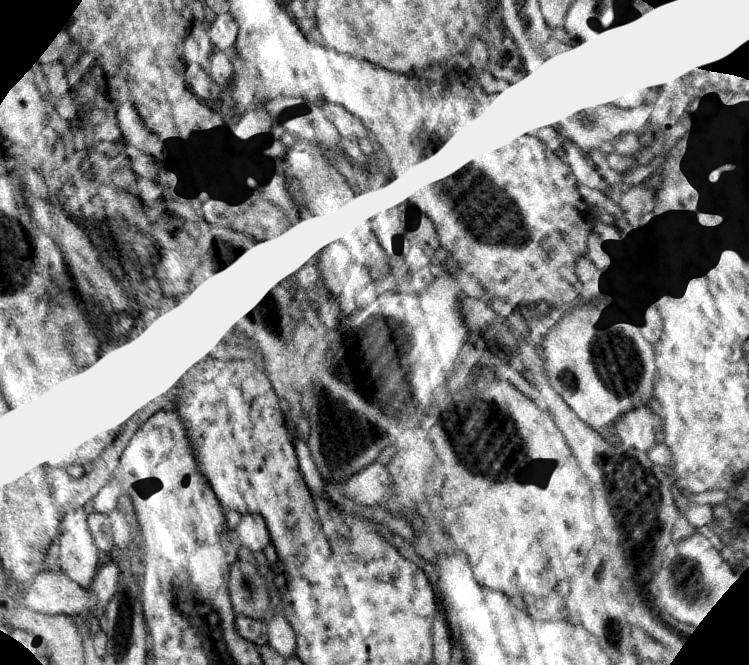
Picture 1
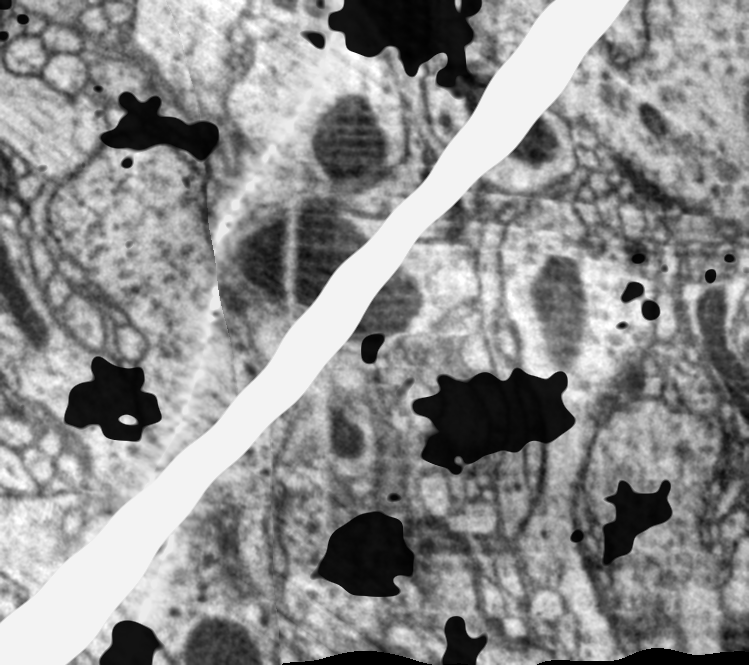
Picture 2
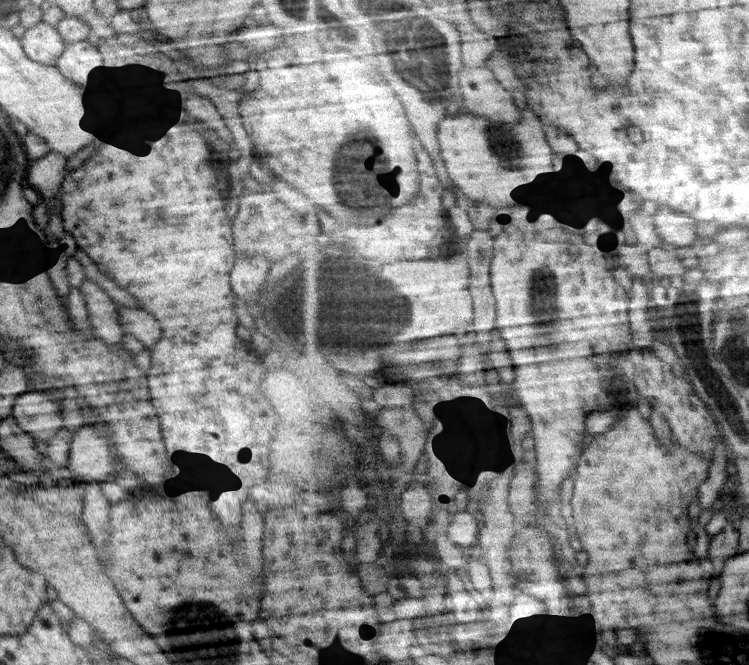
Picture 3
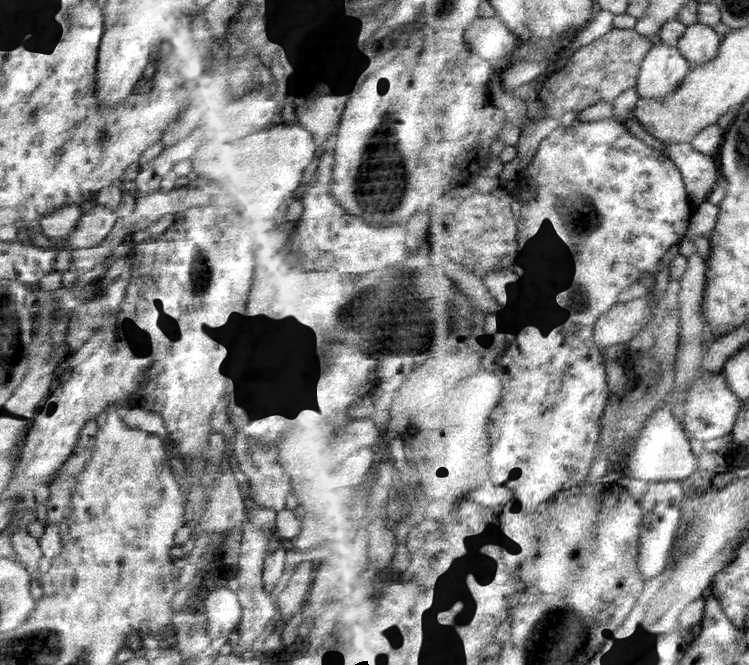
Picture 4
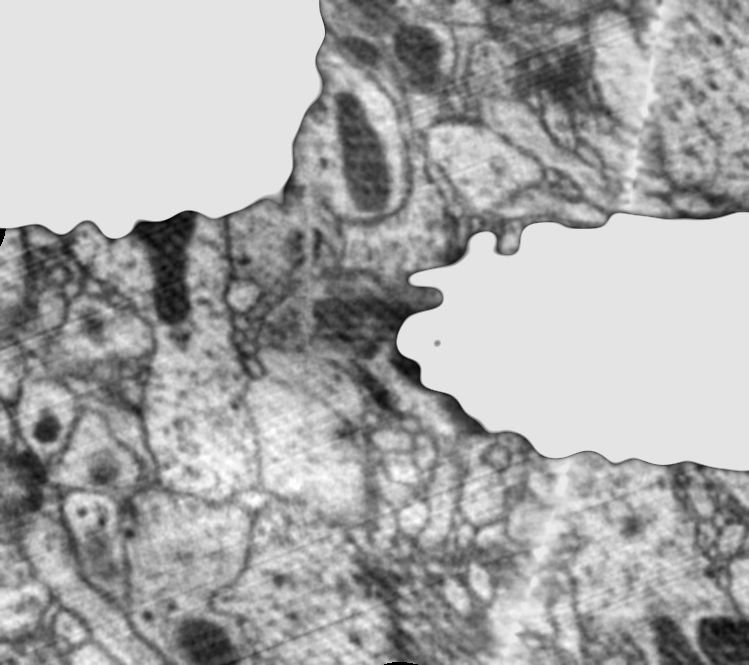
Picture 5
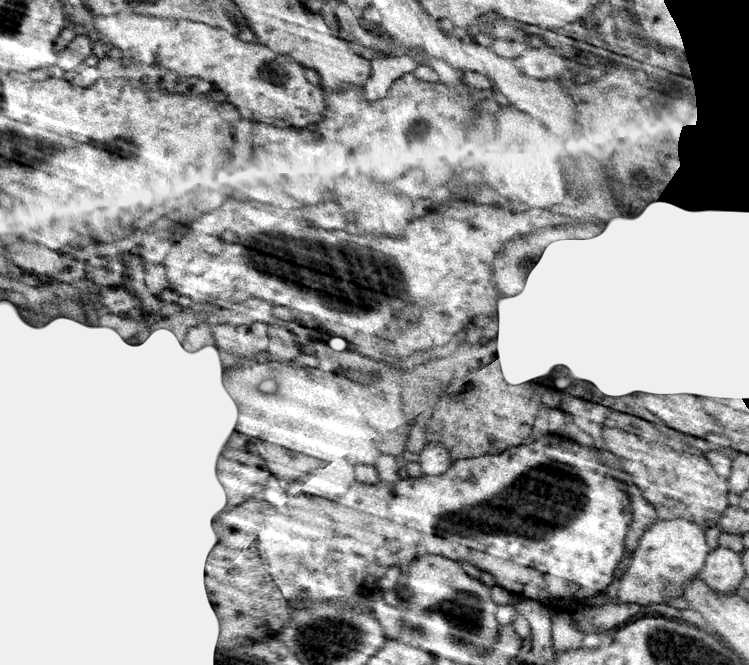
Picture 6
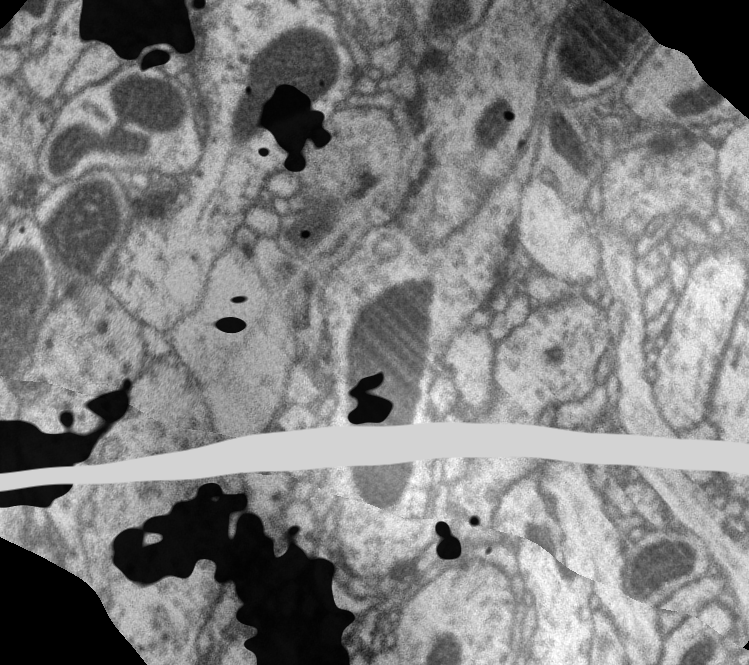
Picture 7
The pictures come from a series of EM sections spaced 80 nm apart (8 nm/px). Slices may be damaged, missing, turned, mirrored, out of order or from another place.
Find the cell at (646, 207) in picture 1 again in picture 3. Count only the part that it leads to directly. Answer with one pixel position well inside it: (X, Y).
(675, 228)

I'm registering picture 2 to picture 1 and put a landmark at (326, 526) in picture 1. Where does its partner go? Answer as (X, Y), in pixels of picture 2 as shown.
(178, 283)

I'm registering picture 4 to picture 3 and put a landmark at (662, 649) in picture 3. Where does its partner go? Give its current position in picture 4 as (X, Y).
(94, 650)

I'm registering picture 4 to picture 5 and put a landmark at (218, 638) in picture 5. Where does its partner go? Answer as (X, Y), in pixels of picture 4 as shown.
(541, 633)

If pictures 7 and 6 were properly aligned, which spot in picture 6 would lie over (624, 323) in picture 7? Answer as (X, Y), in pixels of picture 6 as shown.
(481, 67)

